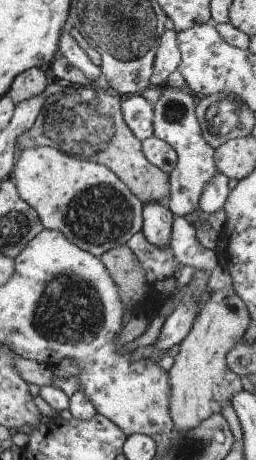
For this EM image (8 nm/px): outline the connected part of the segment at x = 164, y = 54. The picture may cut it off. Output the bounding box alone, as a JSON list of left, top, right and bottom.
[150,30,181,87]

